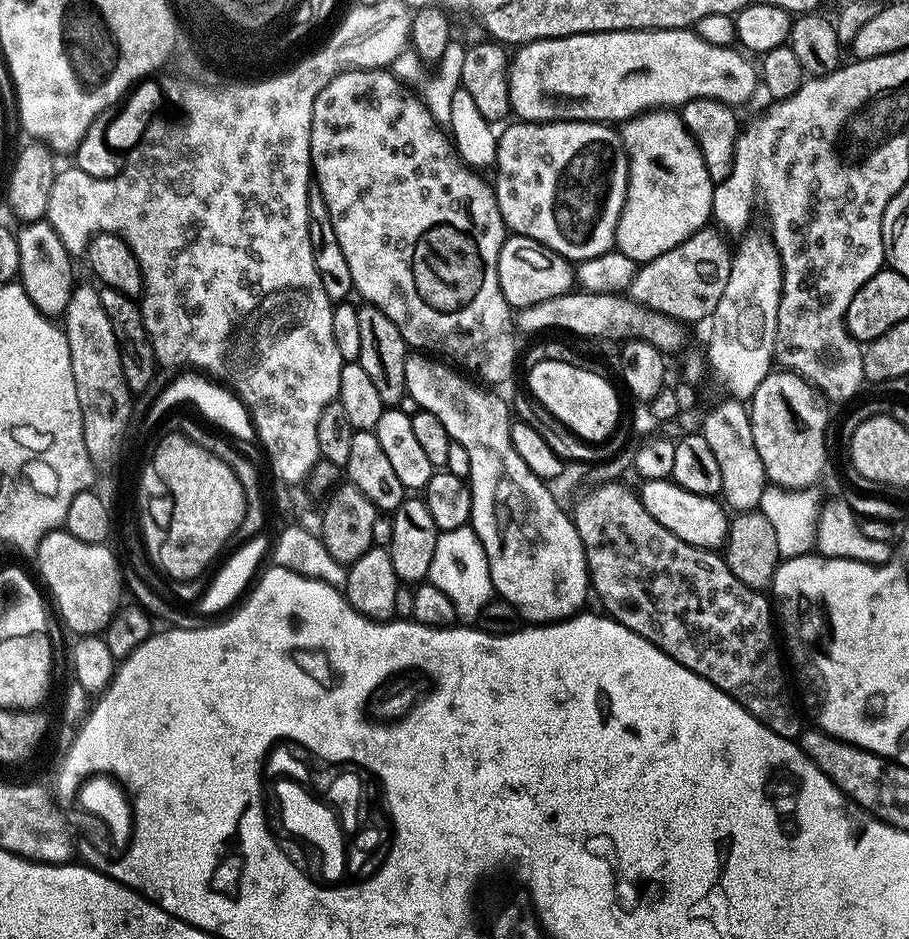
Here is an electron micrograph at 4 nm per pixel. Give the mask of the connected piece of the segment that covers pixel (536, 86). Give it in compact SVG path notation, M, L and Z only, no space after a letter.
M686 28L653 32L583 32L562 38L532 40L519 45L515 52L508 66L508 93L511 111L517 112L520 115L517 117L524 122L623 122L647 110L675 109L694 98L714 98L724 104L741 106L755 94L756 88L758 92L757 65L744 60L743 51L732 46L714 46Z

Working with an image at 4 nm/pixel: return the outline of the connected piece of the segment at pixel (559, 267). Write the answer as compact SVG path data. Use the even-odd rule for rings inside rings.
M512 234L505 239L498 254L498 286L502 286L502 294L512 309L529 308L573 291L574 264L546 246L522 242L521 237Z

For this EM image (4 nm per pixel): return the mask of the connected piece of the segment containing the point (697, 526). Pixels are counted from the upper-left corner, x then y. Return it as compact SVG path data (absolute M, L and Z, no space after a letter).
M671 479L646 480L639 486L641 488L638 488L638 495L642 506L648 511L650 518L666 526L670 534L682 538L682 542L690 542L690 546L709 550L720 550L725 547L730 516L719 499L690 494L690 490L672 483Z

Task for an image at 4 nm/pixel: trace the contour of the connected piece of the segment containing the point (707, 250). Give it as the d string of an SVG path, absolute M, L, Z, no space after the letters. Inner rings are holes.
M705 226L686 238L686 242L674 246L674 250L666 250L666 254L658 254L658 258L639 265L627 295L655 312L681 322L707 321L726 289L732 264L733 249L719 234L715 227Z

